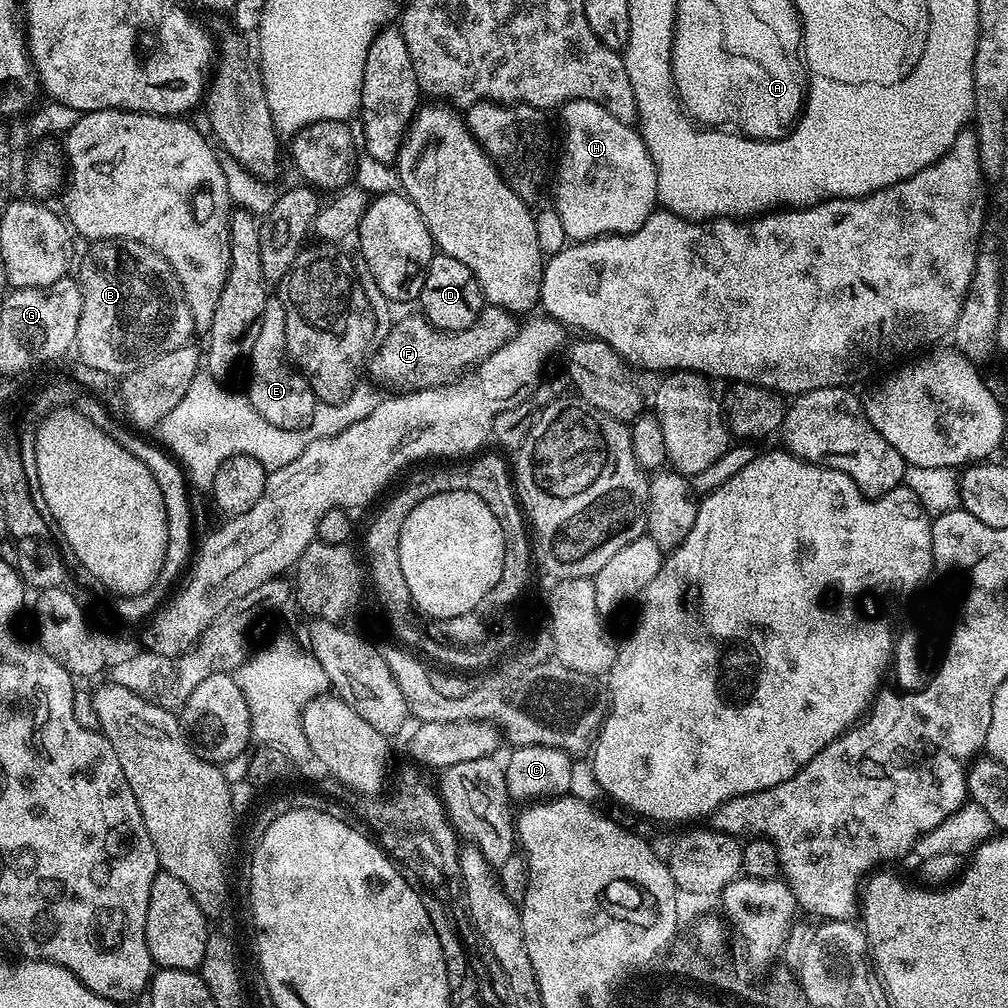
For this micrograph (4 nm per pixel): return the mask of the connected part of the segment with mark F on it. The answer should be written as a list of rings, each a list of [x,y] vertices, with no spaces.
[[[491,306],[482,309],[480,317],[463,332],[444,332],[435,328],[423,314],[404,316],[401,320],[399,317],[392,327],[387,329],[385,336],[388,337],[385,338],[384,345],[377,354],[375,351],[376,376],[385,380],[392,390],[415,390],[442,384],[457,370],[465,366],[475,366],[490,354],[494,354],[494,350],[510,342],[517,331],[518,320],[513,313],[507,312],[505,308]]]

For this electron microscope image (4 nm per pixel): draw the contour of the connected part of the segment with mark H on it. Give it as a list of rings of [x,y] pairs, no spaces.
[[[571,100],[563,105],[563,112],[564,157],[560,160],[560,173],[556,176],[554,207],[562,218],[562,226],[566,226],[569,241],[595,240],[597,236],[637,232],[658,204],[656,164],[644,145],[644,139],[633,125],[618,122],[610,110],[589,100]]]

